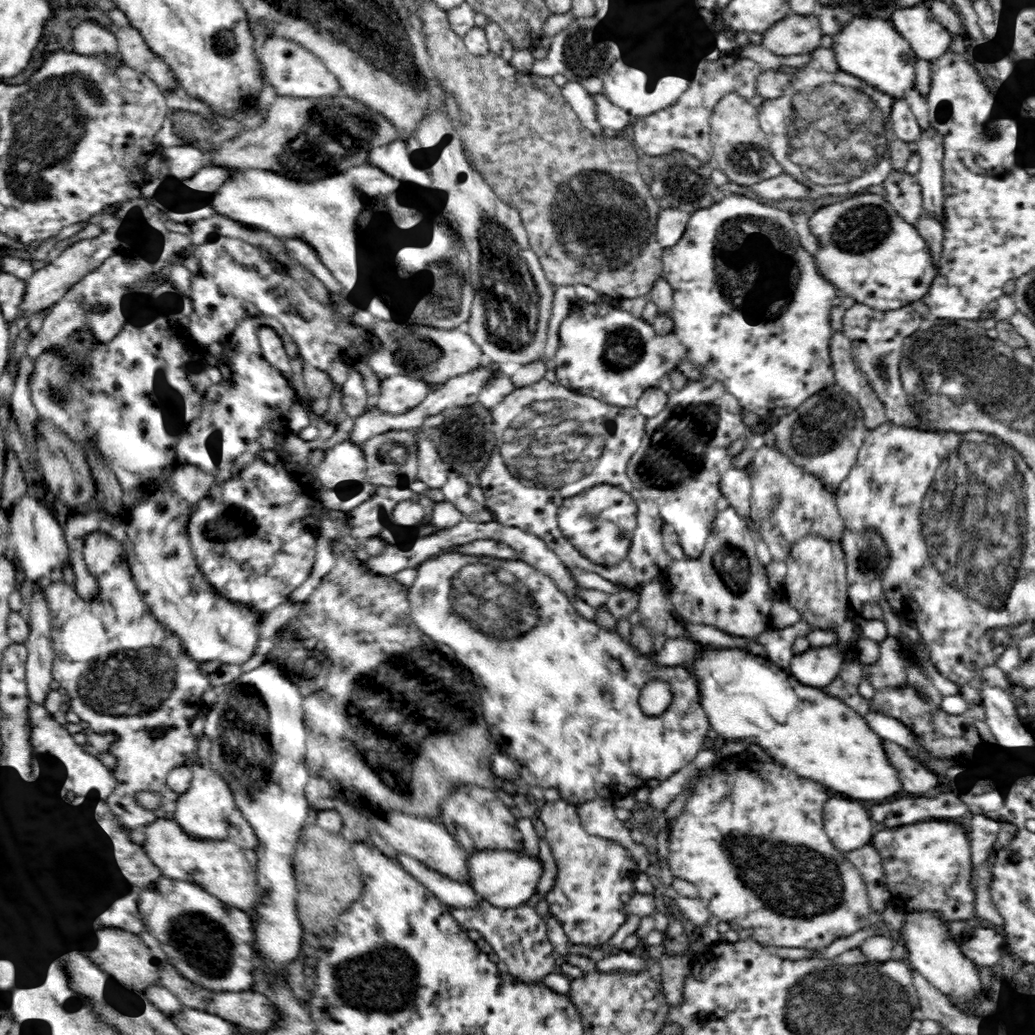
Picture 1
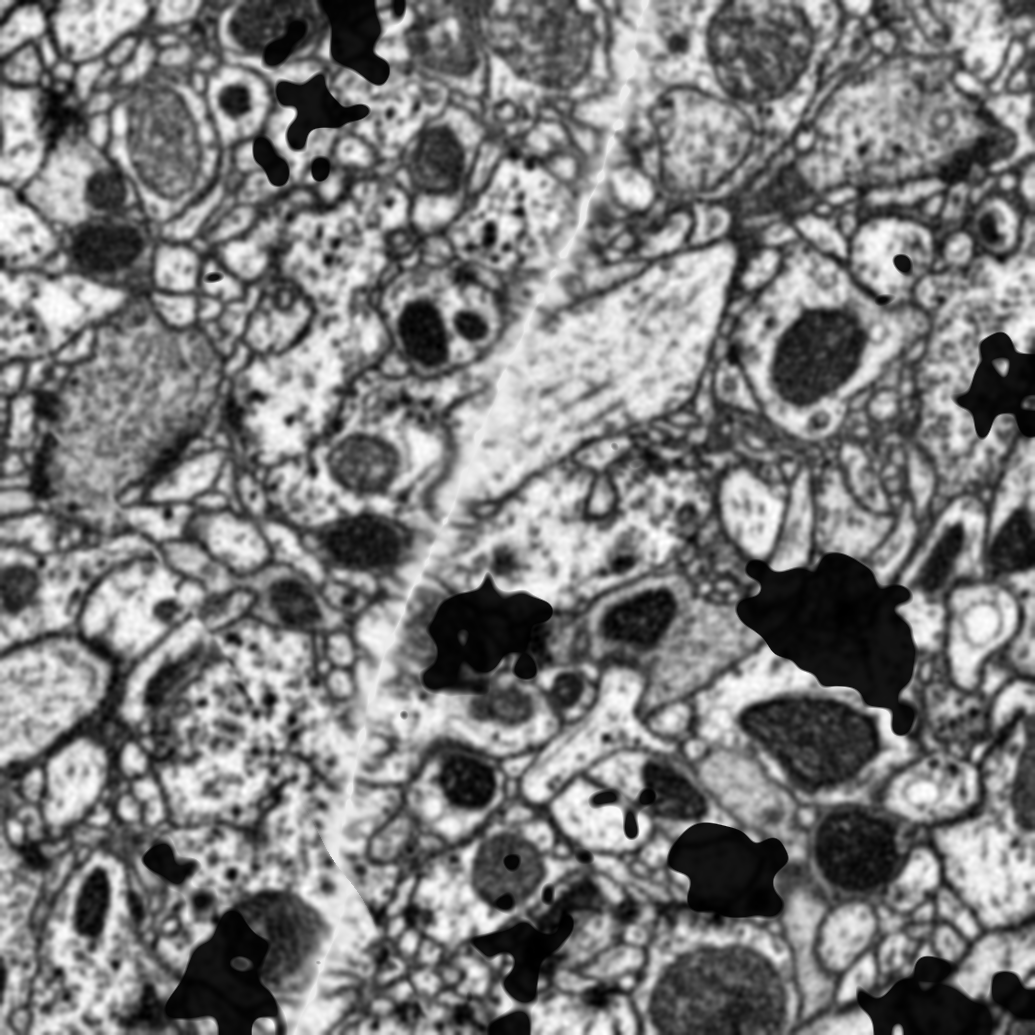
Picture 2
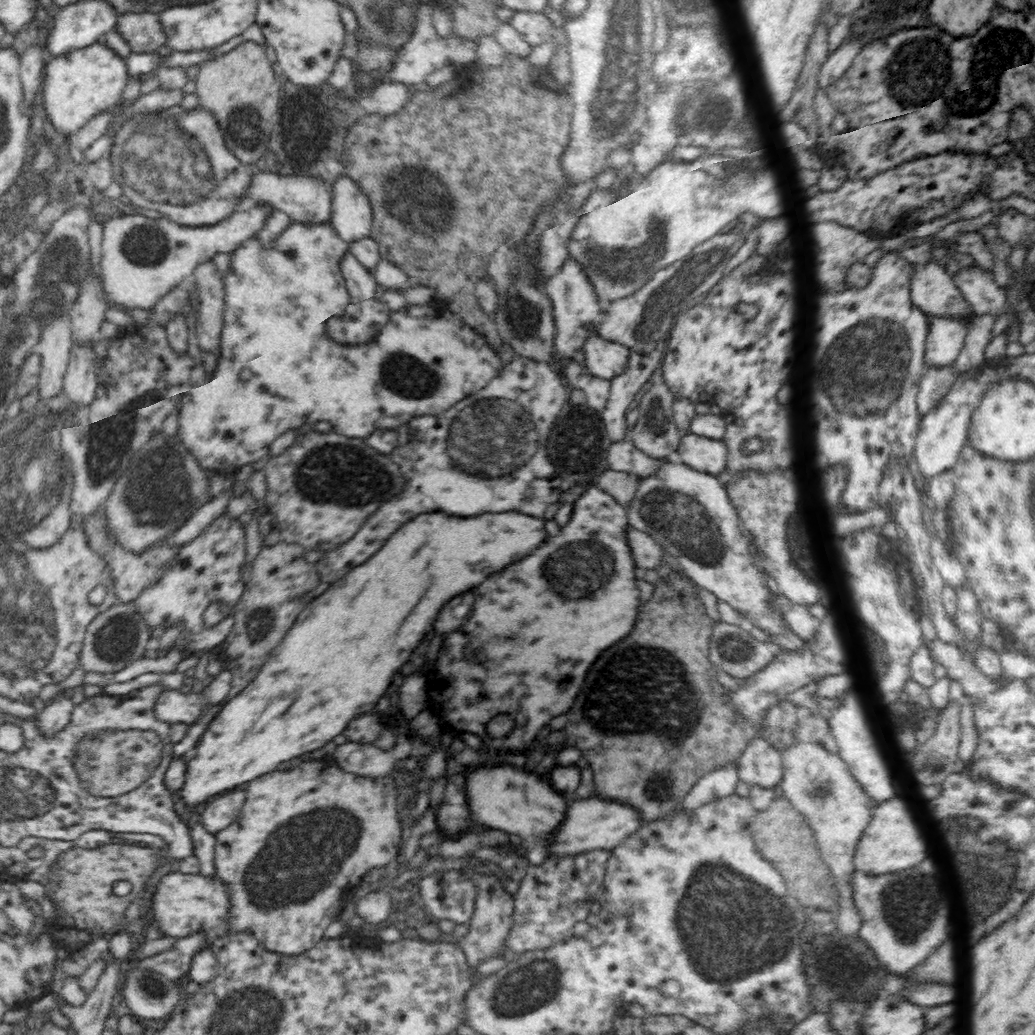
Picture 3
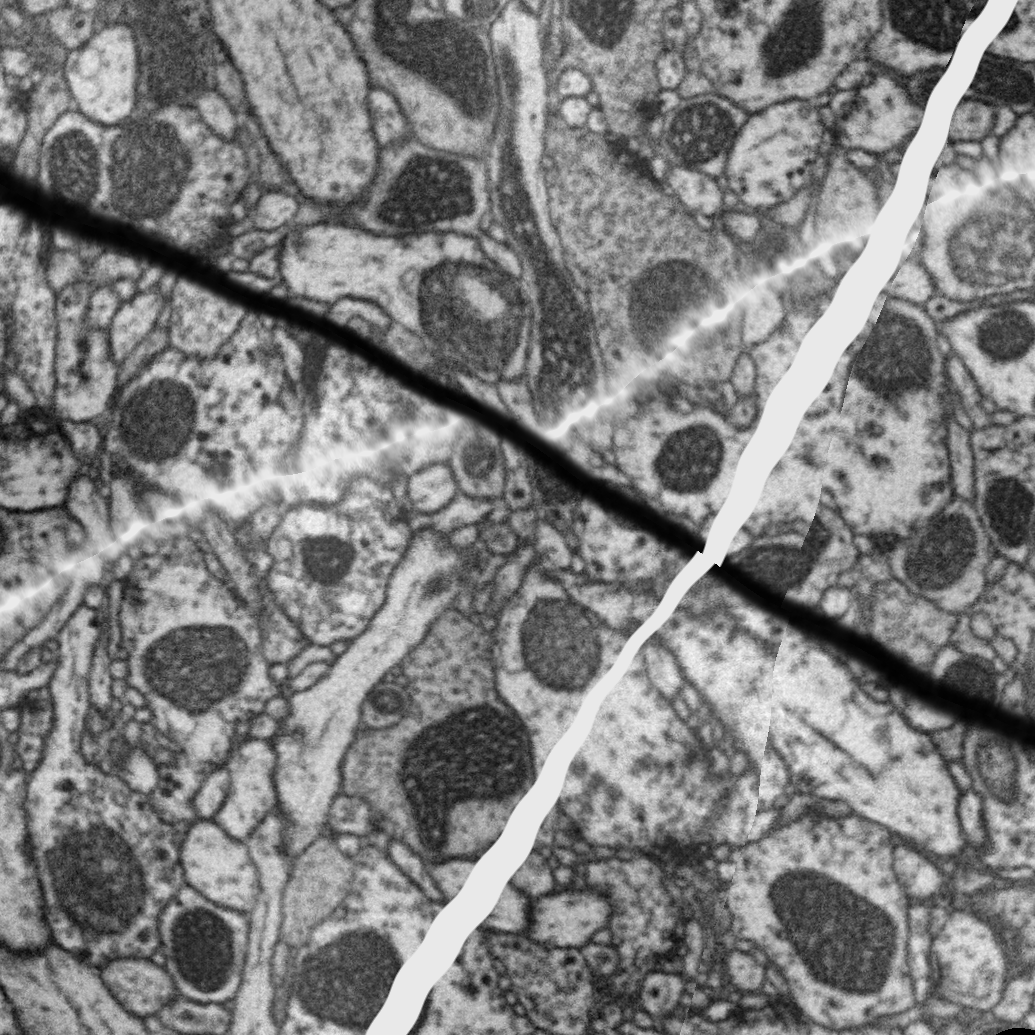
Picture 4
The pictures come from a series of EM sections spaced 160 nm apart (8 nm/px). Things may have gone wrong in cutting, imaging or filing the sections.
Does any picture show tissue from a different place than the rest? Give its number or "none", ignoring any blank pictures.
none

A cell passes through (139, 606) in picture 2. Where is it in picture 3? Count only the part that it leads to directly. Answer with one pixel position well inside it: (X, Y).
(652, 220)

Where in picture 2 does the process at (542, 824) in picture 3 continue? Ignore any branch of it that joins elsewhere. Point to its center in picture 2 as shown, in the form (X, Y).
(753, 512)

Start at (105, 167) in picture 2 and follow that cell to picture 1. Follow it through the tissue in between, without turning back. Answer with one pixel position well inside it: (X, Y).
(739, 145)

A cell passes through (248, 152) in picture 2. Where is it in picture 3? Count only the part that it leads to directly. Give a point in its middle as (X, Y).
(208, 281)

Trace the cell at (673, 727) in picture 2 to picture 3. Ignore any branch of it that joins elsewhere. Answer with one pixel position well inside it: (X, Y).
(721, 783)

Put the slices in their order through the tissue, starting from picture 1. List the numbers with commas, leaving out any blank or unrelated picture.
1, 4, 3, 2

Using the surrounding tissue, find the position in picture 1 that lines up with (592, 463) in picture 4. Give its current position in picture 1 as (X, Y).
(528, 378)

